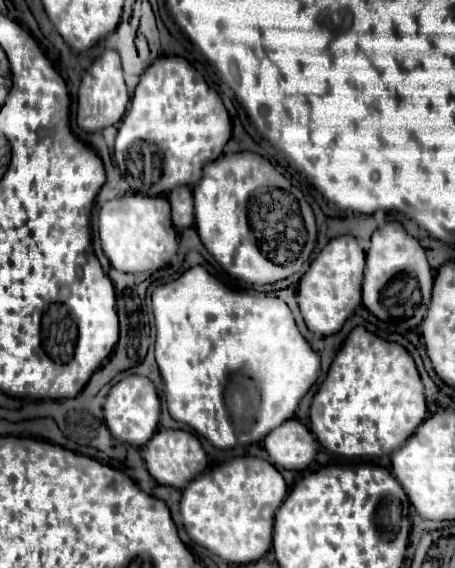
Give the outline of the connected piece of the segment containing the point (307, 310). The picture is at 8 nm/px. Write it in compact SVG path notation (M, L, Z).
M341 235L331 239L323 251L309 265L307 273L299 281L297 303L309 331L319 335L333 335L341 331L347 317L361 303L361 283L365 269L365 251L359 247L353 235Z

